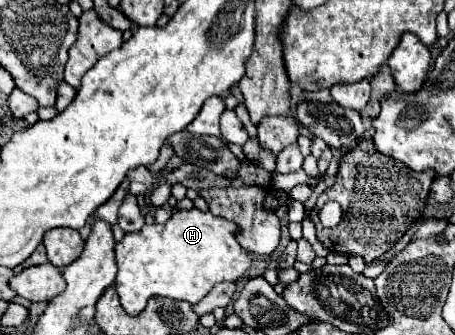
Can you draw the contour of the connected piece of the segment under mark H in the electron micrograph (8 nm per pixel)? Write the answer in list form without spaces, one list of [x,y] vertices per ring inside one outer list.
[[[191,209],[191,211],[173,211],[173,215],[163,223],[153,223],[153,225],[145,225],[139,233],[127,233],[117,245],[115,245],[115,261],[117,261],[117,279],[115,279],[115,289],[119,295],[119,301],[125,309],[127,315],[135,317],[139,315],[147,301],[155,295],[161,297],[171,297],[171,299],[181,299],[181,301],[189,301],[191,305],[195,305],[197,301],[201,301],[215,283],[219,281],[237,281],[249,267],[251,267],[251,253],[243,251],[243,247],[239,247],[237,239],[235,239],[235,223],[223,219],[223,217],[215,217],[209,211],[203,213],[199,209]]]

